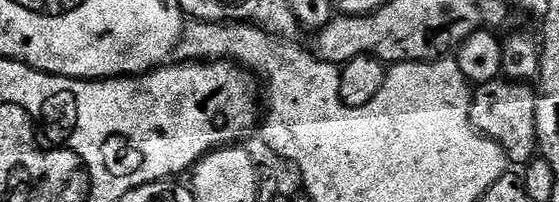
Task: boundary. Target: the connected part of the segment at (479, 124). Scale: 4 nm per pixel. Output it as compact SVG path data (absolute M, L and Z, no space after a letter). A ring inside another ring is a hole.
M497 78L481 84L472 92L470 118L472 126L481 136L495 140L503 147L511 165L525 167L530 164L538 150L533 117L533 101L523 83L509 83Z

